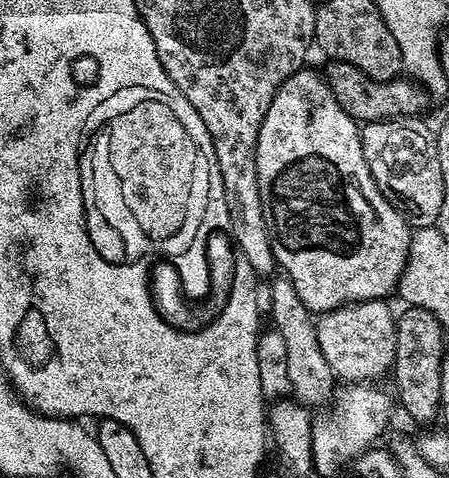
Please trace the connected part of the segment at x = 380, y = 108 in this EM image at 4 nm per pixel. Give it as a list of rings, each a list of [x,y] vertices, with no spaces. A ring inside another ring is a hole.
[[[328,61],[326,65],[325,77],[337,104],[341,104],[343,111],[354,118],[356,123],[376,122],[386,118],[409,118],[424,113],[422,110],[427,106],[428,95],[422,86],[406,77],[394,78],[392,82],[378,82],[365,76],[361,68],[353,68],[353,64]]]

